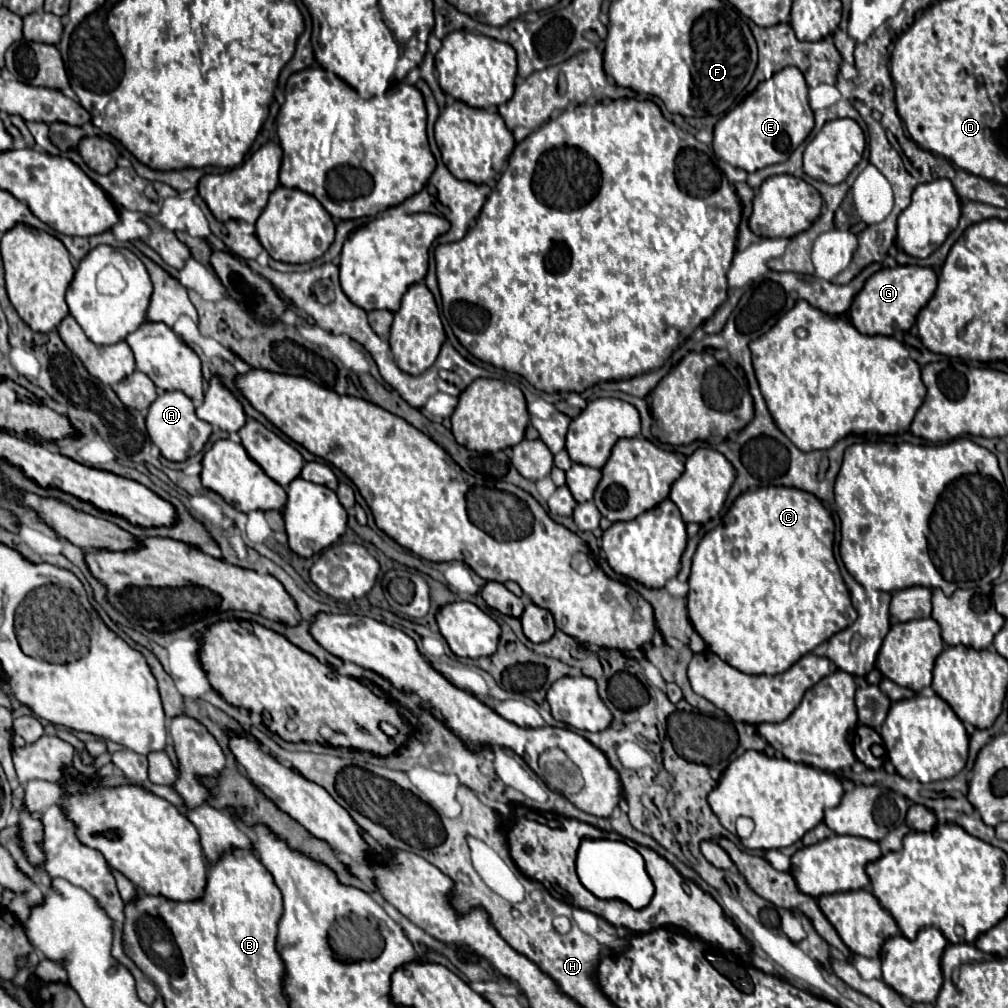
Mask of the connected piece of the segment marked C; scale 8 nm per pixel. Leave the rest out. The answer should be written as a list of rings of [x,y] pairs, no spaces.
[[[760,487],[760,489],[754,489],[754,491],[742,493],[734,501],[730,511],[724,515],[722,525],[716,527],[710,535],[702,537],[702,541],[698,543],[696,553],[692,557],[692,569],[690,569],[690,579],[688,579],[690,591],[686,596],[686,605],[688,615],[690,615],[690,623],[698,631],[698,635],[704,639],[708,649],[714,655],[718,655],[722,661],[726,661],[728,665],[732,665],[734,669],[738,669],[742,673],[748,673],[748,675],[776,675],[776,673],[784,673],[786,669],[790,669],[800,657],[810,653],[822,641],[828,641],[832,635],[836,635],[838,631],[852,625],[856,621],[856,611],[850,603],[850,591],[848,591],[845,582],[842,581],[840,569],[838,569],[834,553],[832,553],[834,529],[836,529],[834,519],[830,517],[830,513],[822,505],[822,501],[818,497],[814,497],[812,493],[806,493],[806,491],[800,491],[800,489],[794,489],[794,487]]]

